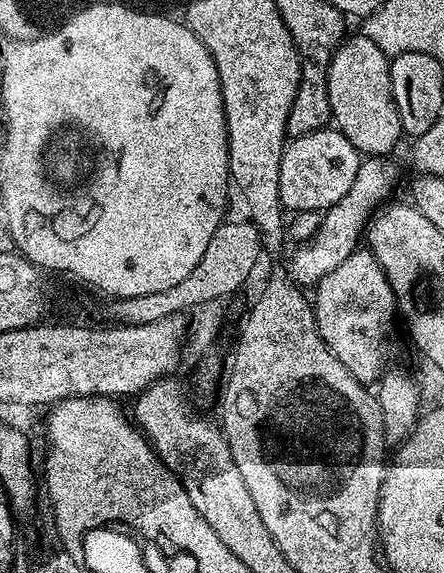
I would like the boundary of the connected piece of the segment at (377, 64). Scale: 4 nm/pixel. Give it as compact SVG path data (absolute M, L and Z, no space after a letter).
M365 35L347 36L330 55L326 86L330 116L337 130L344 134L362 155L390 153L404 137L398 108L392 95L391 58Z

